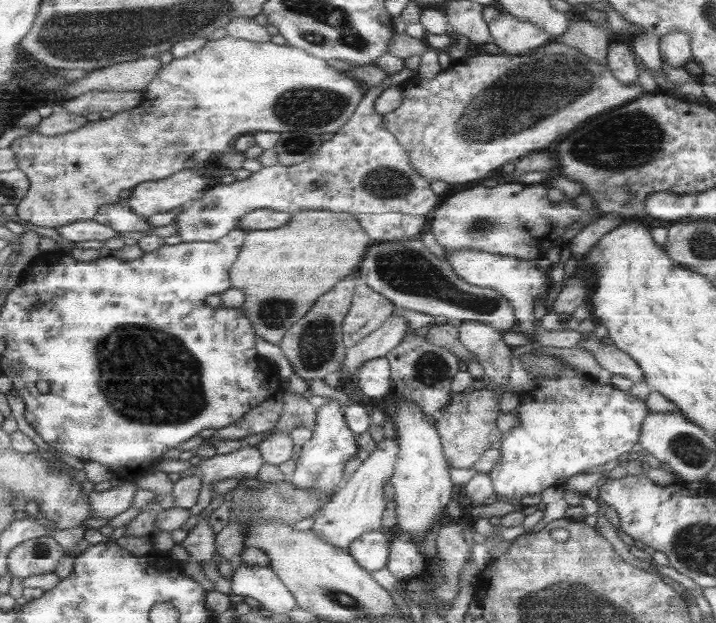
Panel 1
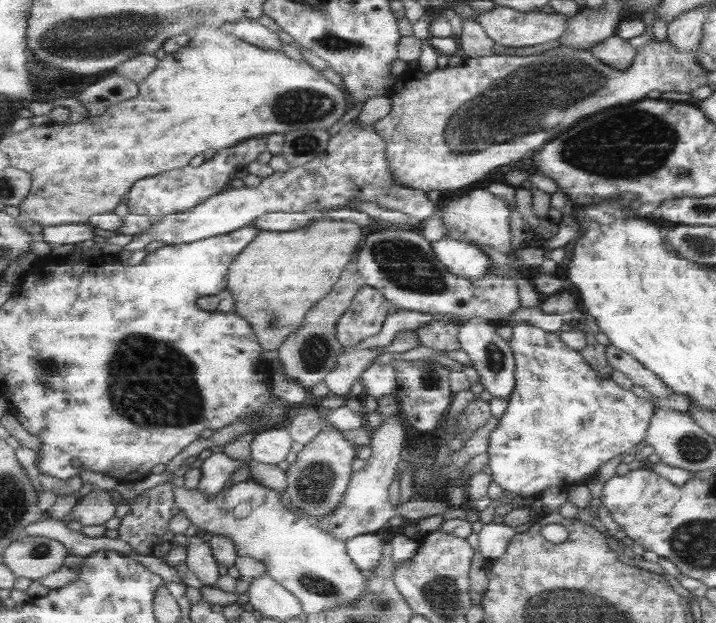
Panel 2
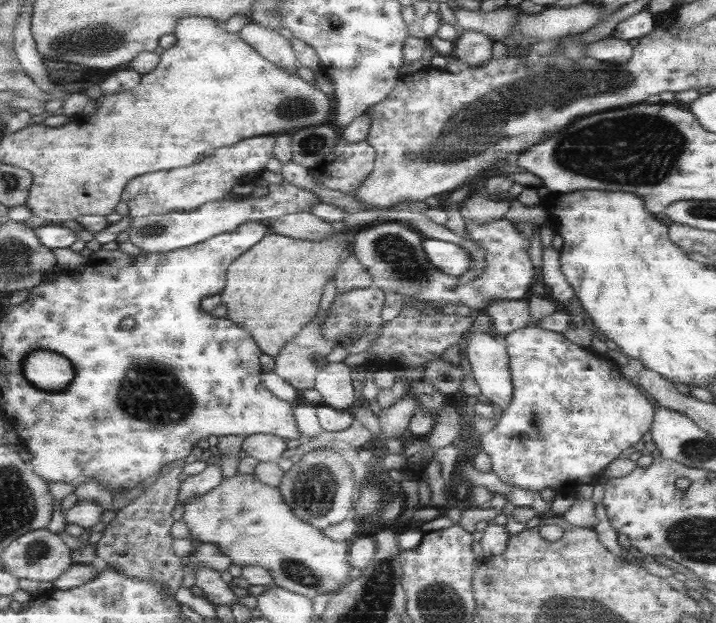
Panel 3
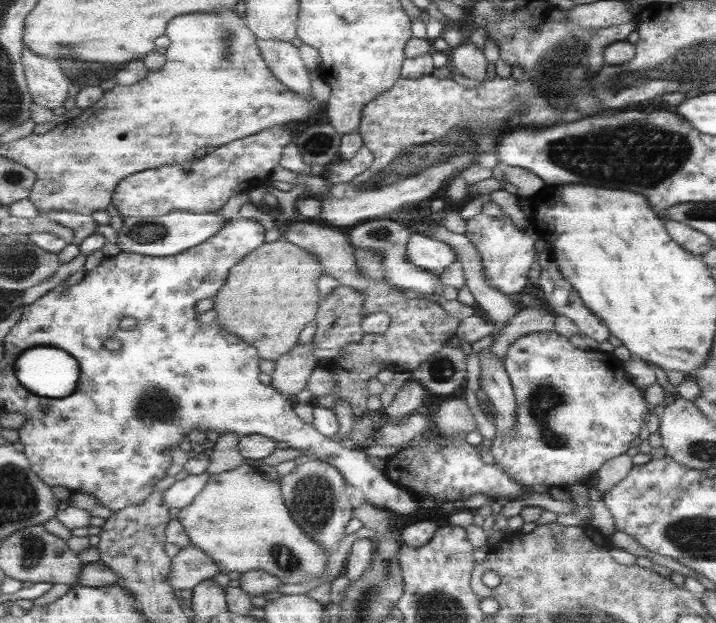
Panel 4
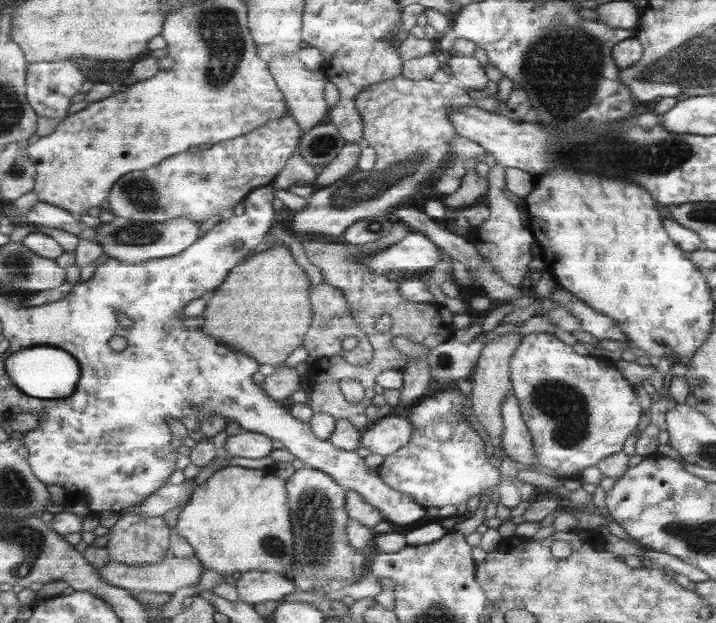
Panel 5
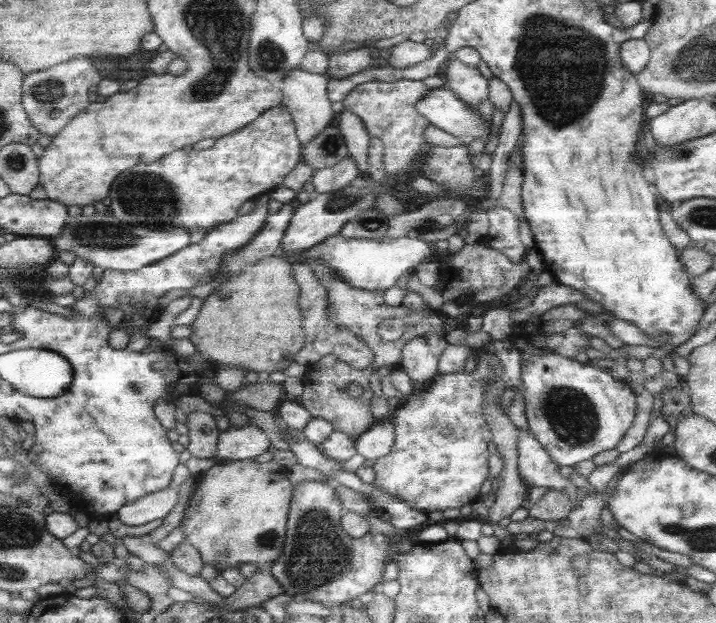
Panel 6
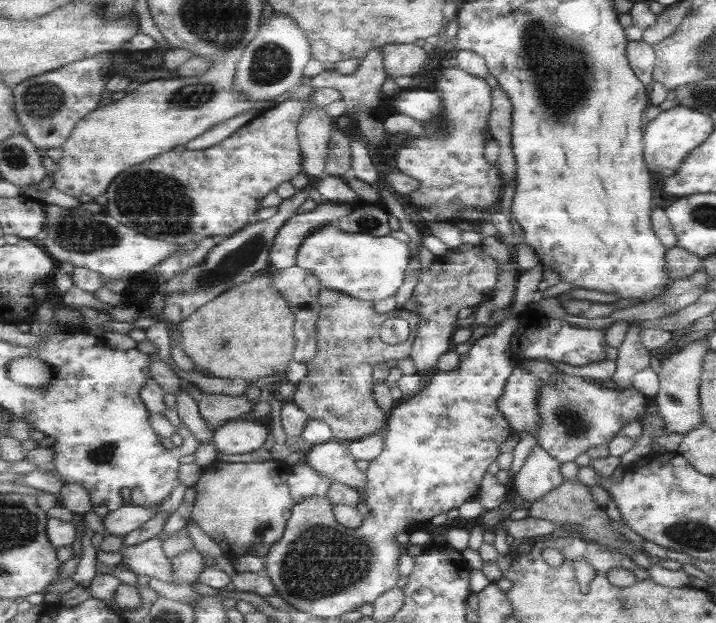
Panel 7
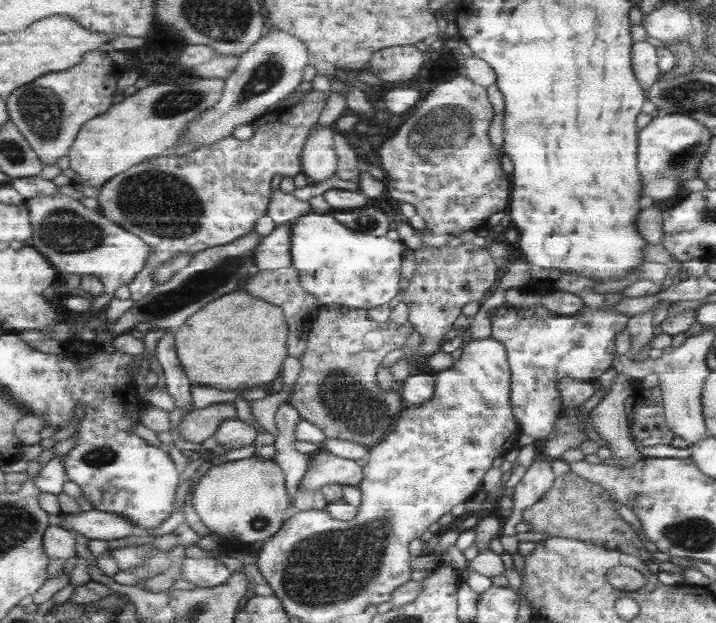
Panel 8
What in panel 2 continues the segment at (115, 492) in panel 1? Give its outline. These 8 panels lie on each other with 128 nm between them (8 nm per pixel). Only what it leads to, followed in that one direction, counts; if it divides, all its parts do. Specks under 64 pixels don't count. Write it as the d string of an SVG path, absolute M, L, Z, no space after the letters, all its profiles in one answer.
M95 488L75 506L71 517L85 526L99 526L109 522L117 514L117 508L119 505L110 491Z

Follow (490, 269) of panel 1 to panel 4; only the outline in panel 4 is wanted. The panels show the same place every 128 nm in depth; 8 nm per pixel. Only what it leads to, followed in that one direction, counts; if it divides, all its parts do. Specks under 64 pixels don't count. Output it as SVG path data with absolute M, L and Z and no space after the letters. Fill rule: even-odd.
M412 233L405 245L406 259L429 274L439 275L456 260L456 254L444 242L427 234ZM553 330L516 338L509 343L502 364L515 396L515 428L513 436L494 436L490 453L503 474L521 487L543 489L585 483L604 462L627 450L652 408L639 394L627 364L608 352L578 350Z

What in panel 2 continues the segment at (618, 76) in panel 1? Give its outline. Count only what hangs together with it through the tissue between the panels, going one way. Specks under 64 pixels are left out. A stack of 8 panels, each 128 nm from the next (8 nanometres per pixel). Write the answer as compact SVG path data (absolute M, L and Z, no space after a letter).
M613 34L589 46L588 50L593 57L599 59L599 62L614 68L615 70L625 70L633 60L636 49L631 47L621 36Z

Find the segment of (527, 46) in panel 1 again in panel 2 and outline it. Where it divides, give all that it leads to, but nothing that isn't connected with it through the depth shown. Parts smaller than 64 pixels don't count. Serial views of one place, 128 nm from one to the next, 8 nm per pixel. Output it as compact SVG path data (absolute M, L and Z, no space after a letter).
M494 7L488 12L481 12L478 16L471 17L479 23L485 34L499 46L521 48L521 46L535 46L549 40L557 40L565 30L565 23L569 18L553 12L544 14L540 12L518 12L506 7Z

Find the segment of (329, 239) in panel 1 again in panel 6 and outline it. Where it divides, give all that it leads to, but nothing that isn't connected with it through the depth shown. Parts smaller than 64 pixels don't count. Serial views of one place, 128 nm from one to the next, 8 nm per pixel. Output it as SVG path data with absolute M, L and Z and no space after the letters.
M273 255L259 260L254 265L249 265L242 270L232 281L220 284L204 299L204 305L191 324L192 333L189 336L196 351L201 352L209 362L215 362L219 366L229 368L243 368L252 373L281 372L293 362L299 351L306 344L306 332L304 330L304 312L300 305L302 288L296 281L296 260L285 256Z

